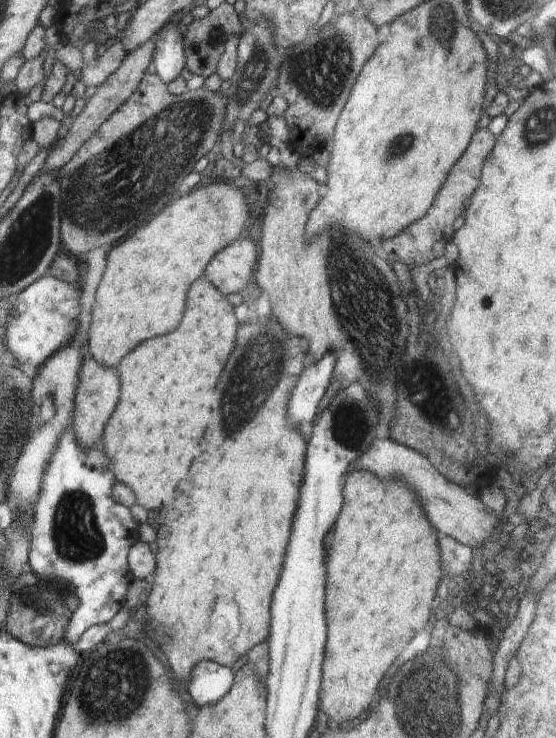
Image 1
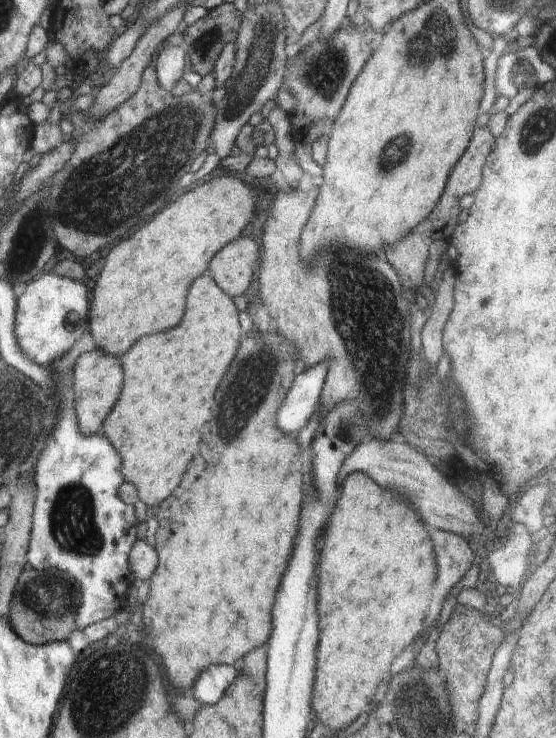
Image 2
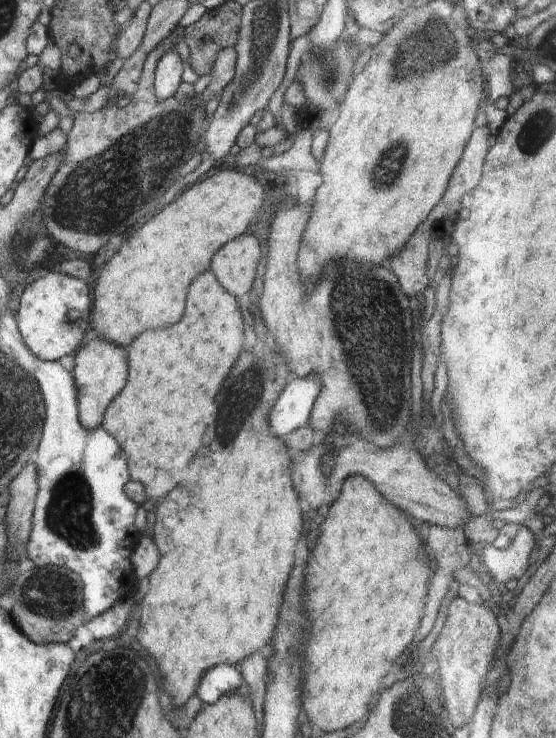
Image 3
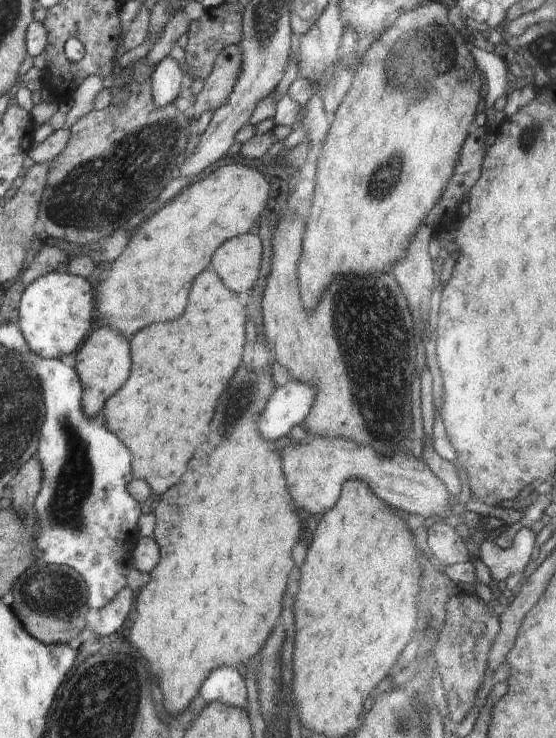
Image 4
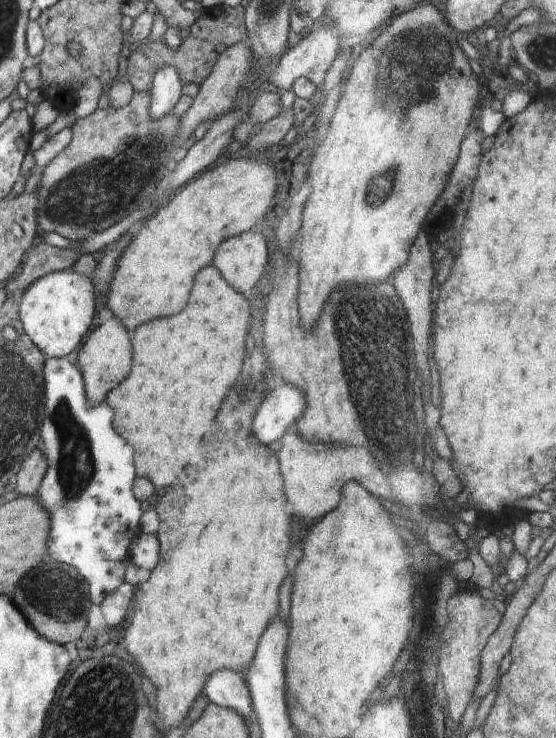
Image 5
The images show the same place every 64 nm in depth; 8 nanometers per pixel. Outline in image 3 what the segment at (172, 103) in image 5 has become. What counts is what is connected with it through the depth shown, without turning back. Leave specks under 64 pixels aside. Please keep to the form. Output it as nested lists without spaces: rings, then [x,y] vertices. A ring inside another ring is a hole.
[[[175,49],[167,51],[157,63],[154,93],[158,101],[174,97],[182,84],[183,69],[181,58]]]

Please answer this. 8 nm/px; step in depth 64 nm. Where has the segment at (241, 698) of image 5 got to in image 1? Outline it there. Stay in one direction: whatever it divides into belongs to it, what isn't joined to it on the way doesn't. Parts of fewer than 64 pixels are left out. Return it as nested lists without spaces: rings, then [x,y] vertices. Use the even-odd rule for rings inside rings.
[[[202,662],[188,680],[188,690],[196,706],[218,702],[232,688],[235,671],[231,667]]]

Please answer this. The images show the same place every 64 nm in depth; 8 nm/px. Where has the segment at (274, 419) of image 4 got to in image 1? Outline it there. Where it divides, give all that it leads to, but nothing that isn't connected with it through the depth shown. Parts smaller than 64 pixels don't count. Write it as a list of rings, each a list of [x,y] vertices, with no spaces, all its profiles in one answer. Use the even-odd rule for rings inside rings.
[[[336,352],[326,353],[318,361],[309,361],[302,369],[288,404],[286,418],[292,426],[308,428],[314,422],[319,404],[333,380],[335,366]]]

